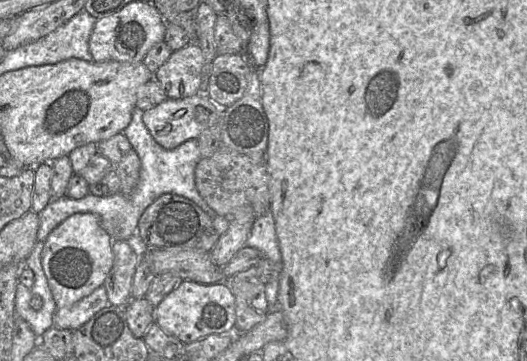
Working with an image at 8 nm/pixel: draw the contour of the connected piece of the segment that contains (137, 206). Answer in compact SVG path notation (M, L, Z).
M135 107L129 125L121 132L129 141L132 149L137 153L140 162L140 174L137 185L129 195L121 192L108 197L98 197L87 194L81 199L71 199L67 196L52 198L47 206L39 212L38 241L45 242L48 235L65 219L76 213L92 213L99 218L101 227L113 241L135 242L137 238L138 221L145 209L163 194L175 194L185 197L212 219L215 212L200 196L195 185L195 168L201 159L197 139L189 139L178 147L167 150L161 147L151 136L143 123L143 110Z

